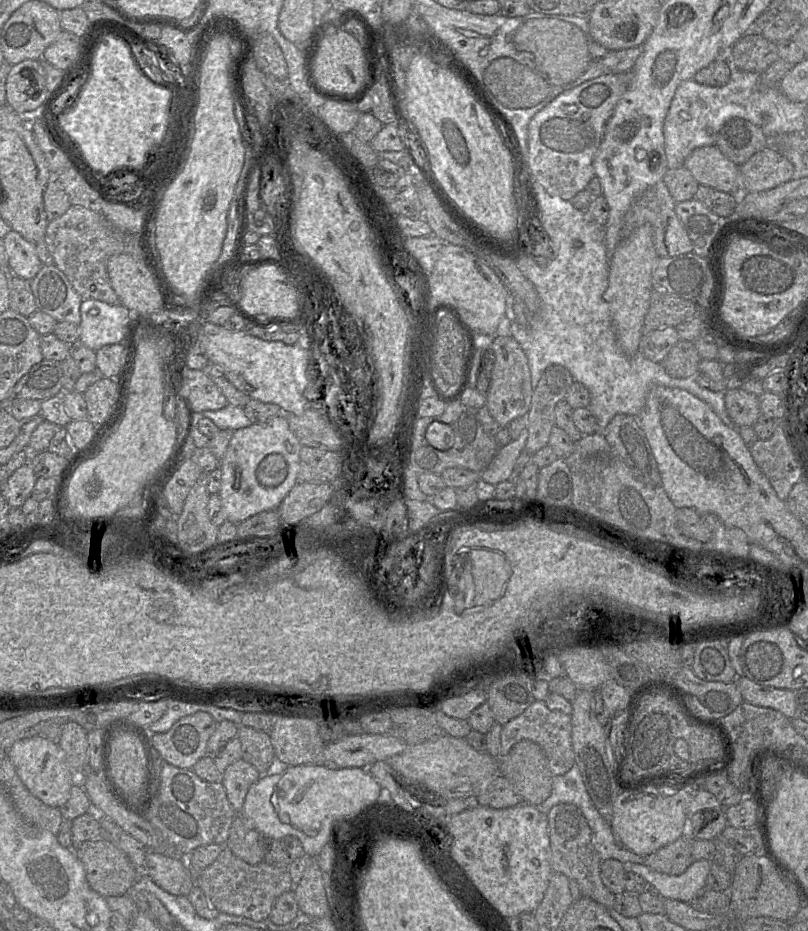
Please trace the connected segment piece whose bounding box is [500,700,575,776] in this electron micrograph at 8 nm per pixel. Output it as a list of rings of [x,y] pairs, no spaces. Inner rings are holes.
[[[534,700],[523,713],[503,725],[500,758],[506,756],[511,748],[521,740],[531,740],[542,748],[547,756],[549,769],[553,776],[567,773],[575,764],[571,715],[549,709],[545,701]]]

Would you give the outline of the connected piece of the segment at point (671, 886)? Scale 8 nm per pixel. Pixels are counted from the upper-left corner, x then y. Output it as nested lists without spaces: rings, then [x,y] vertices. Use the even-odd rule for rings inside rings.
[[[696,860],[681,874],[670,875],[657,872],[645,864],[632,862],[623,863],[625,871],[640,875],[662,898],[690,902],[697,894],[706,888],[706,879],[711,867],[708,860]]]

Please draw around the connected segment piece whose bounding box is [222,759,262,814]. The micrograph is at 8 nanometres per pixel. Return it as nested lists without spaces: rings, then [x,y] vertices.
[[[243,759],[235,761],[226,768],[222,776],[222,785],[236,814],[241,813],[250,786],[261,777],[258,770]]]

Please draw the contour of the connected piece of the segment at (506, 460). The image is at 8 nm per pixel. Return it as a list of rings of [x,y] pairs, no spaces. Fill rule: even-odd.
[[[525,428],[520,433],[518,439],[512,440],[506,446],[499,447],[492,461],[481,472],[479,479],[492,485],[510,479],[516,460],[524,450],[527,438],[528,429]]]

